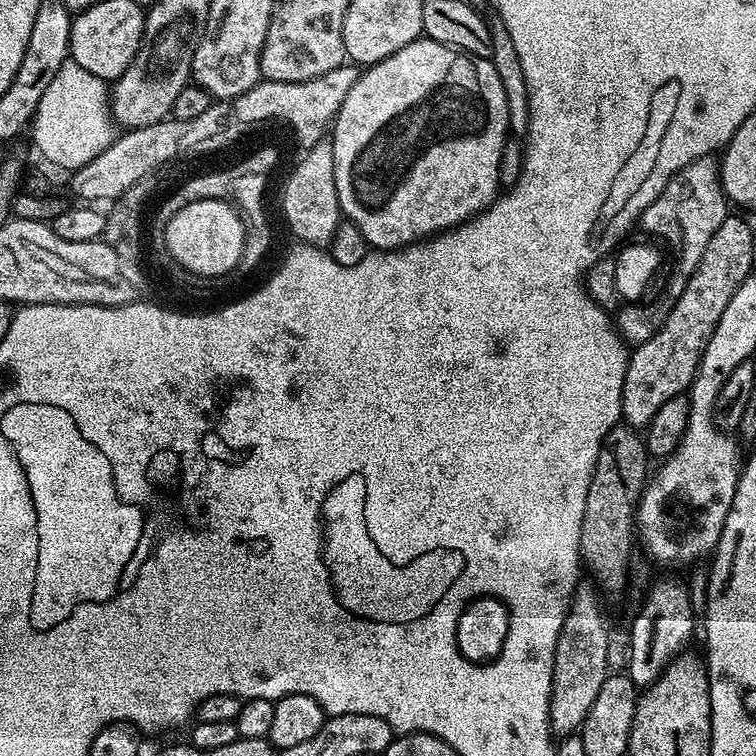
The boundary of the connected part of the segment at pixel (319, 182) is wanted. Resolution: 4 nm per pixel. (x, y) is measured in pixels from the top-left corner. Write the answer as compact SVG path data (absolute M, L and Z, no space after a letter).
M331 139L308 148L291 172L282 192L282 212L296 240L316 247L327 247L342 219L337 186L334 182L334 154Z

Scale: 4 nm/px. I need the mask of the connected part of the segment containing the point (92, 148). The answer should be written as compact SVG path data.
M69 58L65 60L62 70L50 78L50 87L42 94L36 113L32 116L30 136L36 148L52 164L60 168L75 170L86 166L90 158L98 158L106 146L114 139L114 121L110 107L110 88L102 78L82 70Z

